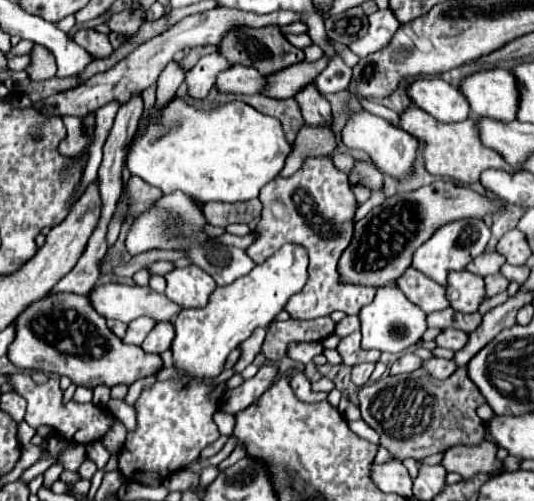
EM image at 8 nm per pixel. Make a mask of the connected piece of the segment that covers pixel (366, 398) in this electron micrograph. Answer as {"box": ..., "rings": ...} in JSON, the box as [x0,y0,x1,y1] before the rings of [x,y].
{"box":[359,365,485,461],"rings":[[[465,365],[457,367],[457,371],[449,379],[439,381],[439,385],[437,379],[433,379],[429,373],[423,373],[421,369],[403,375],[381,377],[379,381],[365,385],[359,391],[359,403],[361,403],[361,417],[369,427],[373,427],[379,433],[381,447],[385,447],[395,459],[401,461],[407,457],[419,461],[427,455],[443,453],[453,445],[479,445],[485,441],[485,423],[475,413],[475,409],[485,403],[485,399],[479,393],[477,385],[469,379]]]}

